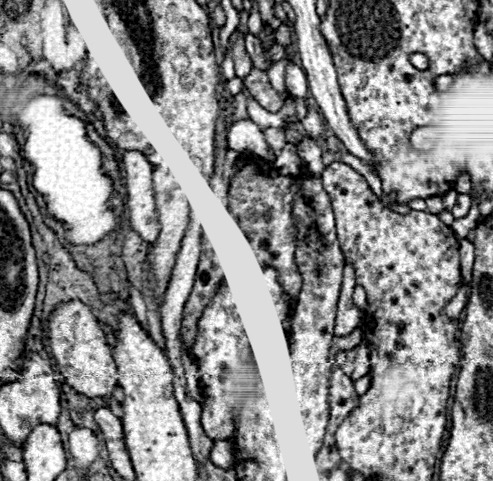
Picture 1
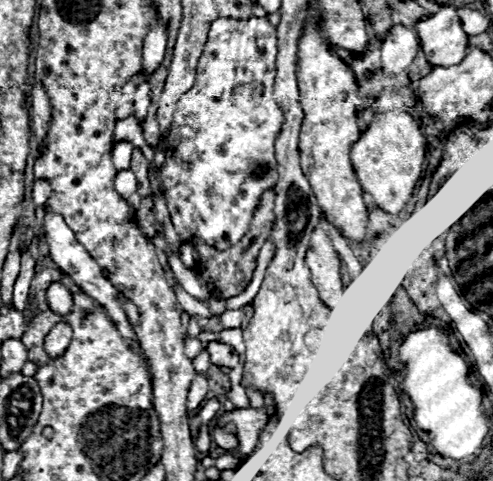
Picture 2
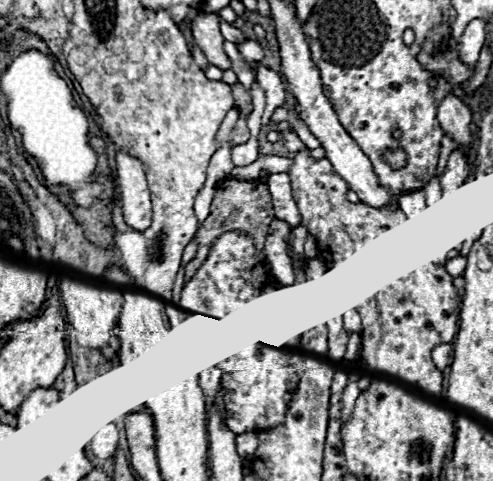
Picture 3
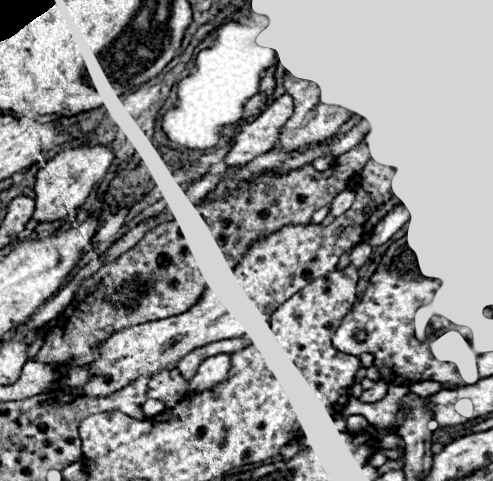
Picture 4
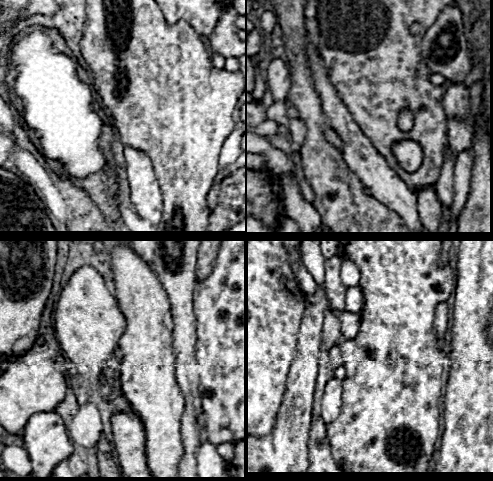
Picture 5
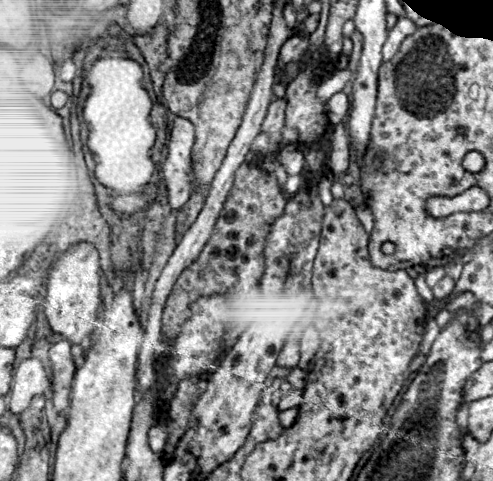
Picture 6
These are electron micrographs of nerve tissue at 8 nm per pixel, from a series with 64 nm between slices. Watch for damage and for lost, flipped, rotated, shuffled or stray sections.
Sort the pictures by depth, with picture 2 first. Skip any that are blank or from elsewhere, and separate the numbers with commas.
2, 5, 3, 1, 6, 4

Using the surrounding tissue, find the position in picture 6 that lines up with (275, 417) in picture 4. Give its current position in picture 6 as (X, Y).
(387, 345)

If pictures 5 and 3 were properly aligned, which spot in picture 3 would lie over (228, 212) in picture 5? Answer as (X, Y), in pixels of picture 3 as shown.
(217, 218)

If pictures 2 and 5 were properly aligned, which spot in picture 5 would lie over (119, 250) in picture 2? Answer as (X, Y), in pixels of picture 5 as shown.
(356, 207)

